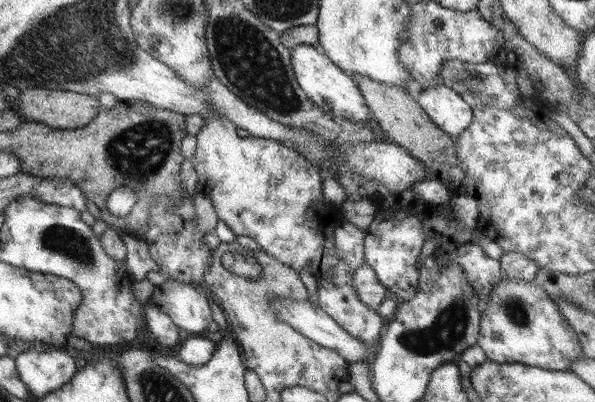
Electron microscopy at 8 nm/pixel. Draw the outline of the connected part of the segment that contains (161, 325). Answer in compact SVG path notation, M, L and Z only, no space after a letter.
M148 302L143 305L142 311L147 330L154 335L158 343L166 347L176 347L183 341L186 335L182 335L182 330L174 324L172 318L168 317L164 311L160 311L154 303Z

